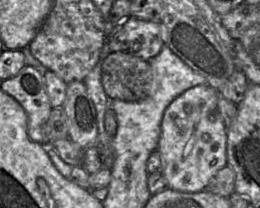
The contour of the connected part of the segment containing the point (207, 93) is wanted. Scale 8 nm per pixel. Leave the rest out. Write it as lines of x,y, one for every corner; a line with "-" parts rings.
208,84
189,88
165,109
157,150
167,187
179,192
200,192
218,170
227,165
227,128
218,110
219,93

